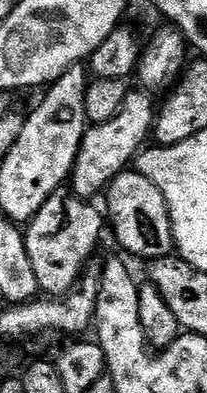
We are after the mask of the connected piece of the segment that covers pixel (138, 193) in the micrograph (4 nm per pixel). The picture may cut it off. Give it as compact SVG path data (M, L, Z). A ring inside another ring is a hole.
M124 169L121 173L114 176L111 183L106 188L106 196L108 195L108 211L106 207L106 215L110 220L110 227L116 230L116 239L121 243L122 246L125 247L126 250L129 251L132 255L137 255L140 259L164 259L167 257L171 251L175 252L177 250L176 246L176 234L174 233L174 229L172 228L172 215L168 212L168 202L166 201L166 197L164 196L164 190L161 189L159 182L151 174L143 175L140 171L132 171L133 169Z

